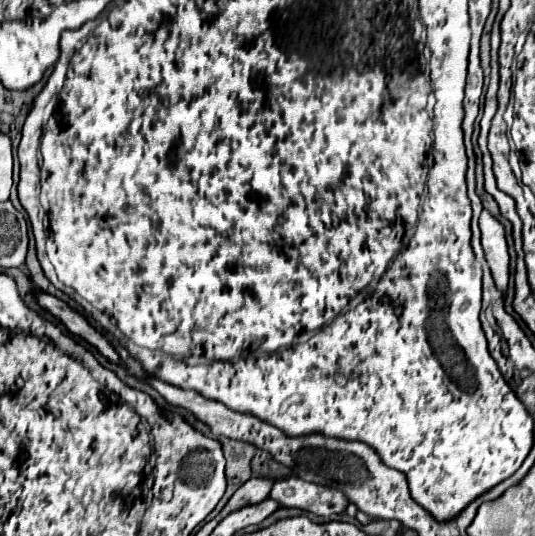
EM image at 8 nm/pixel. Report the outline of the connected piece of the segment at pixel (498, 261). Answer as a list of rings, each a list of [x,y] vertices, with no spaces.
[[[482,211],[480,231],[482,231],[482,247],[486,253],[486,261],[490,265],[494,283],[500,289],[500,293],[506,295],[508,279],[510,279],[510,255],[504,239],[504,227],[488,211]]]

